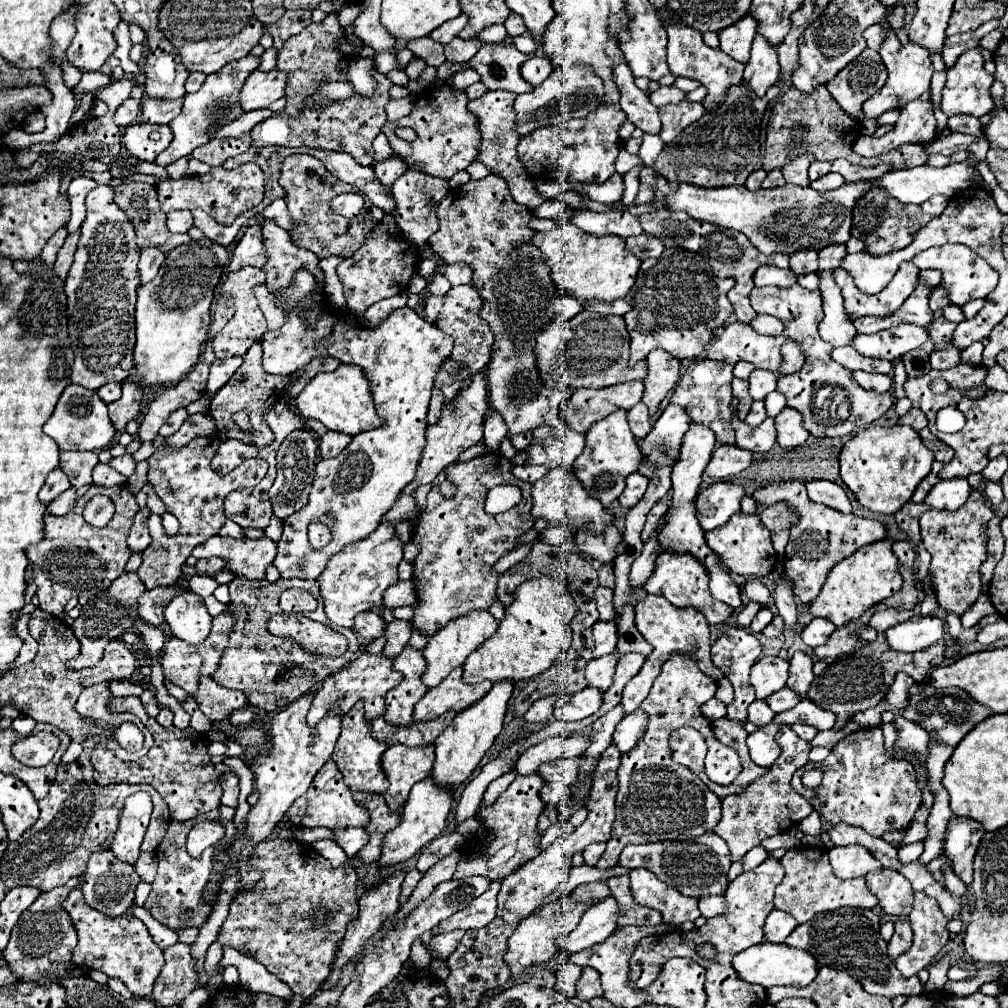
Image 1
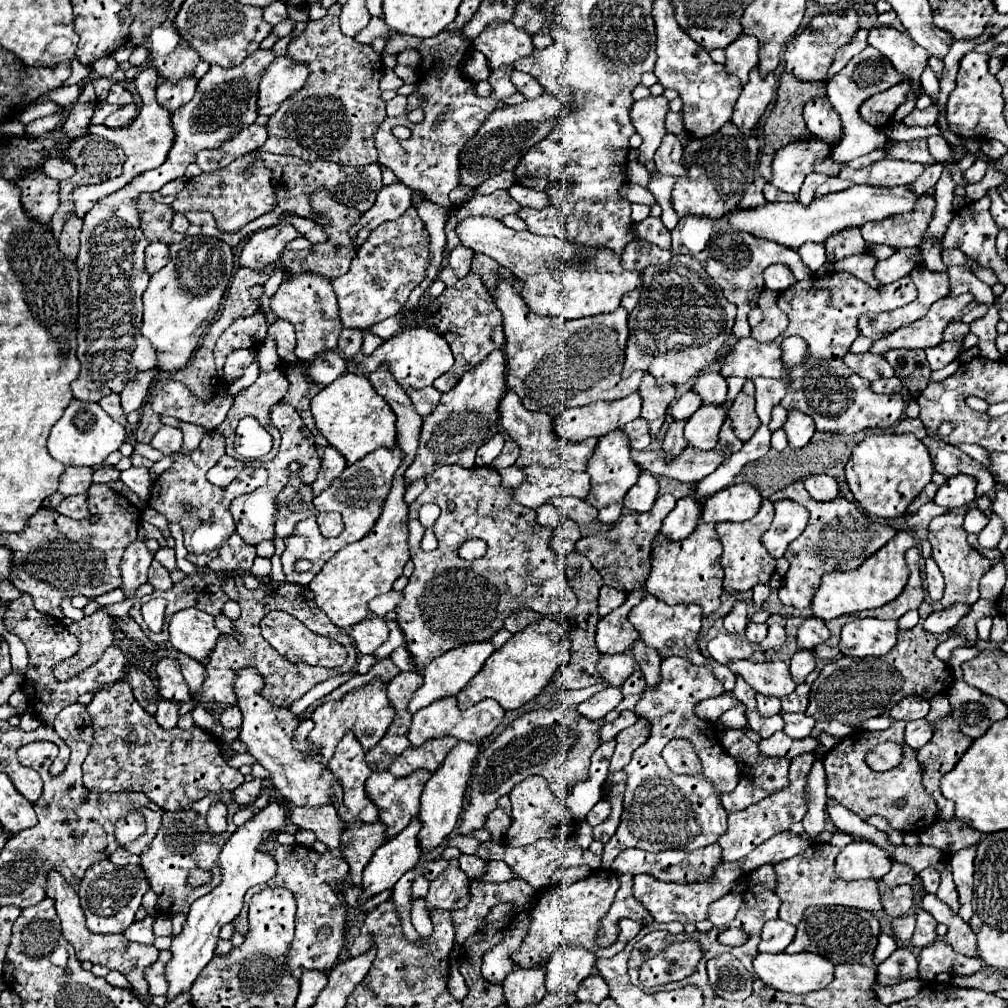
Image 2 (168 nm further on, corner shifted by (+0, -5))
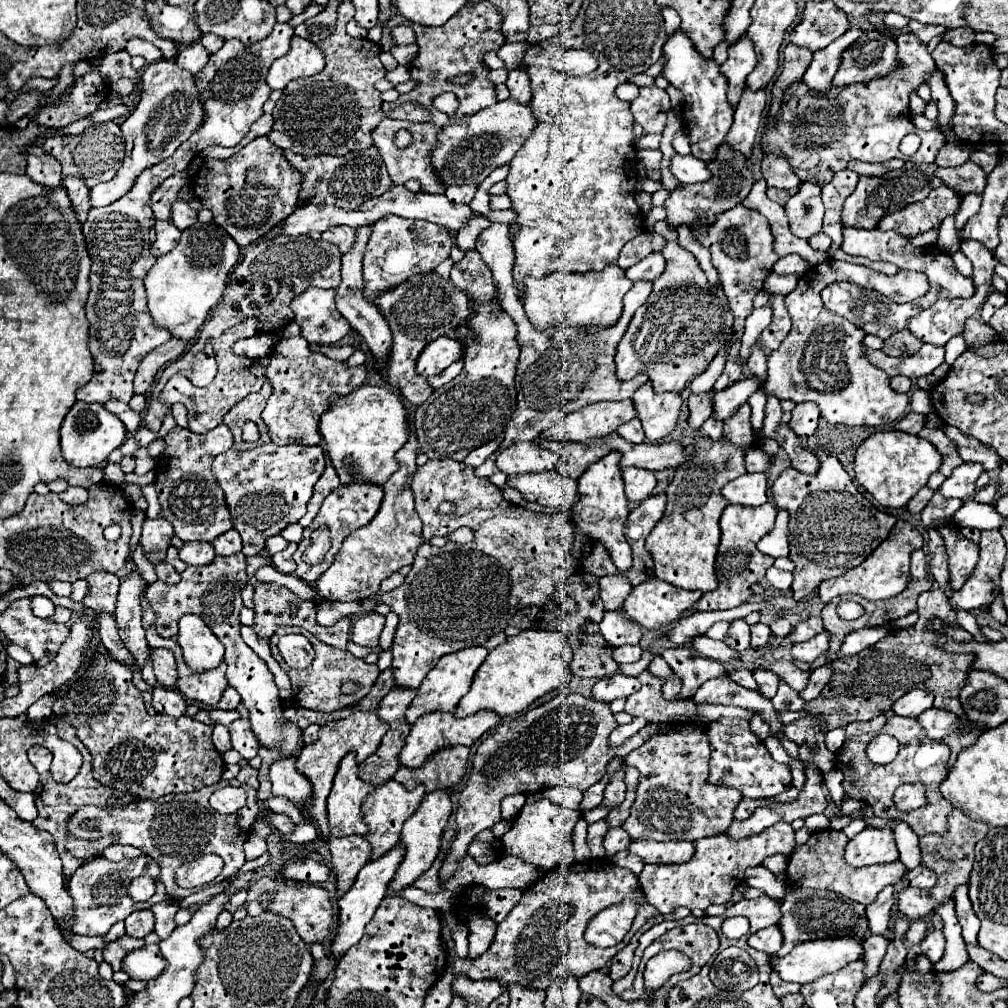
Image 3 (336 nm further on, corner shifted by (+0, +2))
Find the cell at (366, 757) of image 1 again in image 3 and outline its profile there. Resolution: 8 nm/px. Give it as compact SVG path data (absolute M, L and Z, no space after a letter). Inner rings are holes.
M348 754L338 768L332 792L328 796L328 826L332 836L366 834L368 826L362 822L362 800L374 790L372 784L358 776L356 756Z

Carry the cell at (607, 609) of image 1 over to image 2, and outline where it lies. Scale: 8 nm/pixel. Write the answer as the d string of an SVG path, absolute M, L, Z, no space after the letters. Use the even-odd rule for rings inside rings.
M604 585L600 589L600 597L598 597L598 613L600 613L600 617L606 617L610 611L620 607L624 603L624 599L626 599L626 593Z

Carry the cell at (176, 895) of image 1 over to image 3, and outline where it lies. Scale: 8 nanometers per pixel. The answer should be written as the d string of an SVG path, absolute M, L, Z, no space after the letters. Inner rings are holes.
M236 779L231 781L221 780L212 786L204 786L202 790L194 792L184 792L184 794L168 794L156 800L134 800L128 806L110 806L110 808L100 808L100 806L82 806L70 820L68 820L68 834L80 840L98 840L102 836L114 836L114 844L128 844L134 848L140 848L146 856L156 860L160 864L160 880L166 886L166 892L170 898L180 900L192 894L192 890L182 890L174 882L174 872L184 864L190 862L198 856L204 854L220 854L224 860L224 870L213 884L222 882L236 874L242 864L246 862L242 844L248 840L252 834L252 822L256 820L260 806L256 798L256 790L248 790L248 800L246 804L234 812L234 814L220 814L212 810L208 804L210 794L216 788L227 785L241 786L247 792L248 785L240 785ZM84 820L96 820L98 828L96 830L84 830L80 828L80 822Z

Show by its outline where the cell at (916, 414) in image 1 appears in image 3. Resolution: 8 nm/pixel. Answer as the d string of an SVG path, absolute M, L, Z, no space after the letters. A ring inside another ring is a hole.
M908 412L904 418L900 418L894 428L900 432L908 432L908 434L918 434L926 424L926 414L916 414L916 412Z

